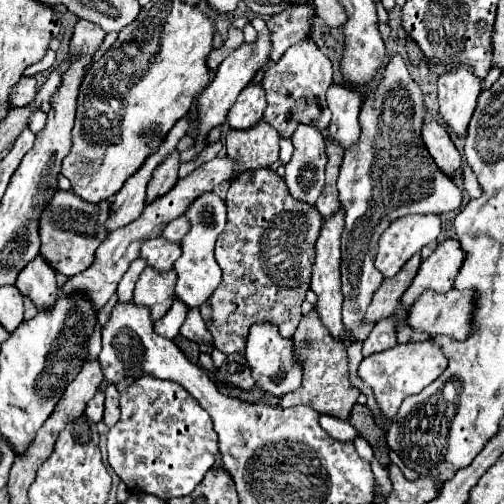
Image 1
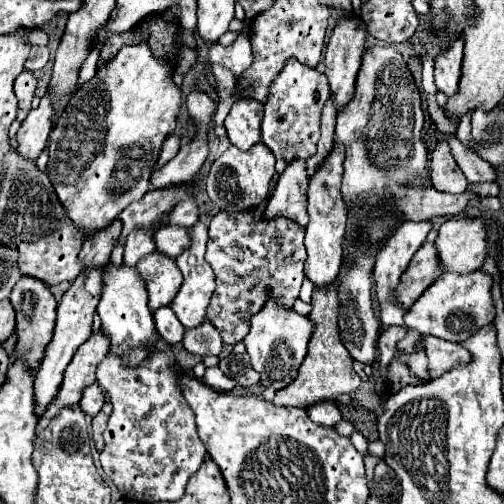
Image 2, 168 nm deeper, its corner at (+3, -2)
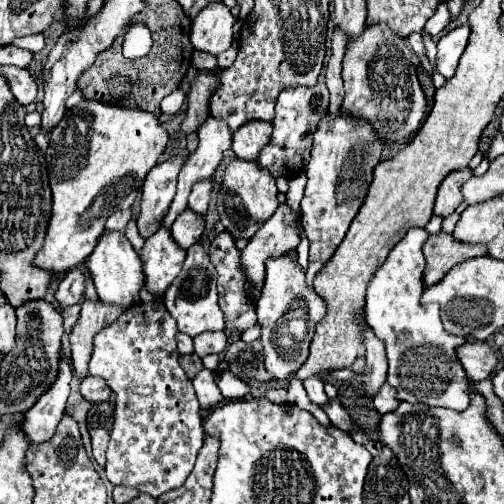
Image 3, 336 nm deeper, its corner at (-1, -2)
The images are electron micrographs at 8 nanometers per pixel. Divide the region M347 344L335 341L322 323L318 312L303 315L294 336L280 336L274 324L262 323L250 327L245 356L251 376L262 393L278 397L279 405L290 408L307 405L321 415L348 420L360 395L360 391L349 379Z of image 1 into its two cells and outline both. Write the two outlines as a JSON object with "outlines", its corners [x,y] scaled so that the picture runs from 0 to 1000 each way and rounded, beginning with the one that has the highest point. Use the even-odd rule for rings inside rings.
{"outlines":[[[[615,617],[611,625],[601,625],[599,635],[583,667],[581,679],[583,710],[589,710],[599,730],[595,770],[569,780],[554,790],[554,804],[575,810],[589,804],[609,804],[631,815],[637,823],[667,827],[671,833],[690,833],[694,819],[714,784],[714,776],[692,752],[688,683],[665,677],[655,667],[651,651],[639,641],[631,619]]],[[[520,641],[496,649],[486,706],[508,768],[520,768],[520,780],[532,778],[540,786],[560,790],[562,784],[595,770],[599,730],[589,710],[583,710],[579,671],[558,669],[544,643]]]]}

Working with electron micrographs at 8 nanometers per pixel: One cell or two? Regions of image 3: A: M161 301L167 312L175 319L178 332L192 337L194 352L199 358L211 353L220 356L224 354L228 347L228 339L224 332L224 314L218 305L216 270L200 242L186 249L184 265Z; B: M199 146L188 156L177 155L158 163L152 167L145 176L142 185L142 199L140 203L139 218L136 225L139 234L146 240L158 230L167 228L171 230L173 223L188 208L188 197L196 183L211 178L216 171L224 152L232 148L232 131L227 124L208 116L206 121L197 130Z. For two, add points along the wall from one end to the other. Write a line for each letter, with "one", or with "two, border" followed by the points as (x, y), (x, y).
A: two, border (223, 330), (204, 331), (192, 337)
B: two, border (188, 156), (178, 172), (175, 194), (158, 221), (158, 227)

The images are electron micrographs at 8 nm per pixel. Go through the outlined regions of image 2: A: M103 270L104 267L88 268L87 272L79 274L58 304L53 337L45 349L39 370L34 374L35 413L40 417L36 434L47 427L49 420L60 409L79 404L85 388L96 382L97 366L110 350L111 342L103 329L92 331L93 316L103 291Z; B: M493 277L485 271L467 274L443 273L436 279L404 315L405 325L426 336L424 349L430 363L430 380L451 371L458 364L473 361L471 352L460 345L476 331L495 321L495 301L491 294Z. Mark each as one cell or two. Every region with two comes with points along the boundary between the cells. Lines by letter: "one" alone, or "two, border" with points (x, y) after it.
A: two, border (92, 331), (72, 355), (63, 371), (58, 393), (41, 418)
B: two, border (426, 336), (432, 335), (460, 343)

